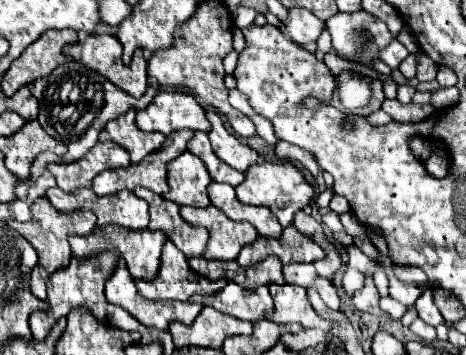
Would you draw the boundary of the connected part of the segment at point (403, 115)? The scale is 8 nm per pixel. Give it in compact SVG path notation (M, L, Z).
M385 99L381 109L389 114L392 120L401 123L420 122L423 118L433 116L433 107L429 104L402 104L397 99Z

